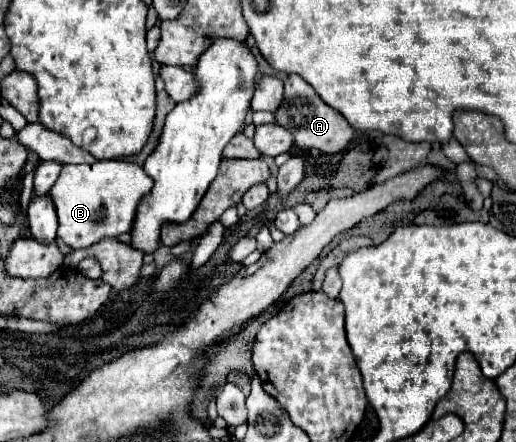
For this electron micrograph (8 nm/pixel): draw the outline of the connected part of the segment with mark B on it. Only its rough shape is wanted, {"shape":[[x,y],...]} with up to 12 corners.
{"shape":[[65,164],[49,196],[69,248],[129,232],[153,178]]}

